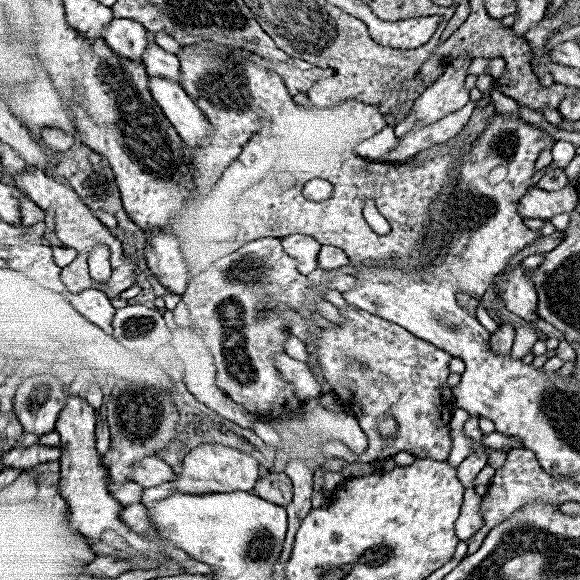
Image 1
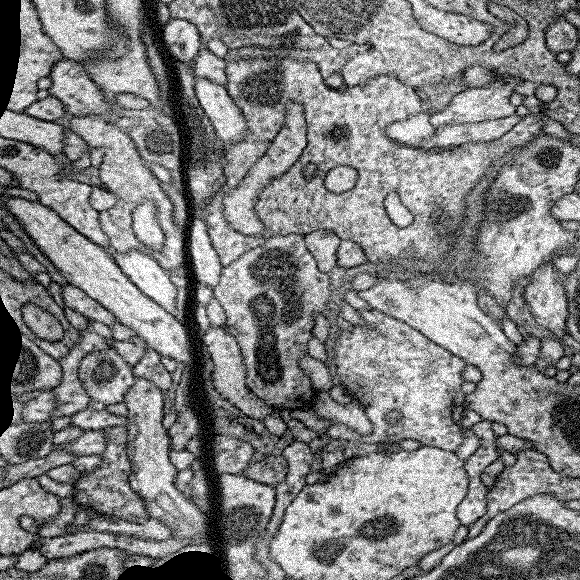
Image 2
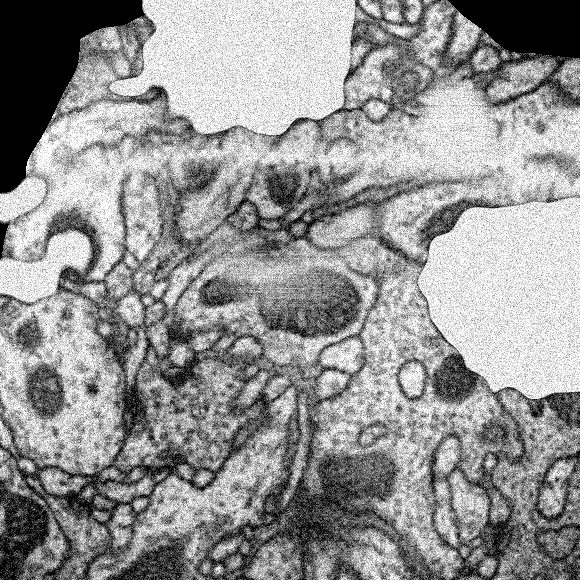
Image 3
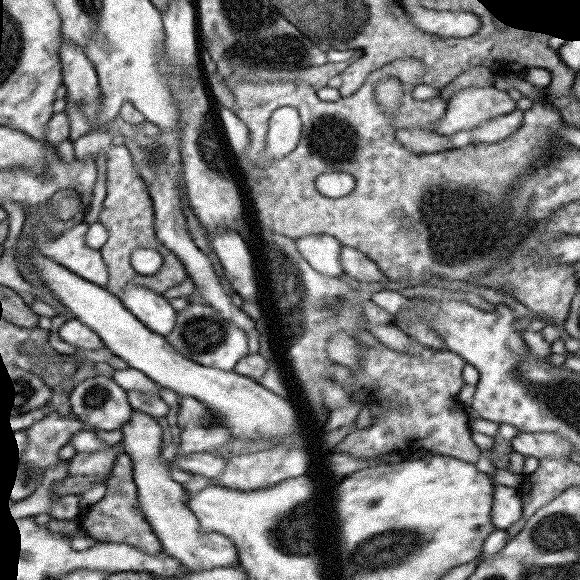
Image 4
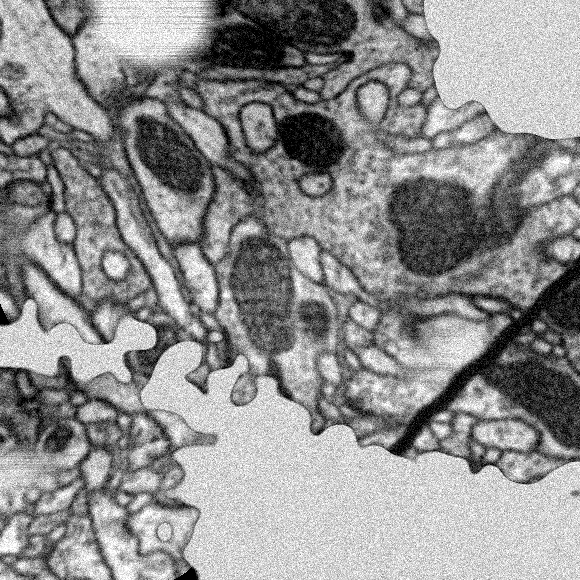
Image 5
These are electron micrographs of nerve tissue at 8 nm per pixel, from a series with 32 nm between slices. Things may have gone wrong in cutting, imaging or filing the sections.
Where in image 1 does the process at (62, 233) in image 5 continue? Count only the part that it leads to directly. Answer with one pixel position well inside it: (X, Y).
(65, 257)

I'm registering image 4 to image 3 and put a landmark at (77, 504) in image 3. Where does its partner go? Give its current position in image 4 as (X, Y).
(525, 487)

